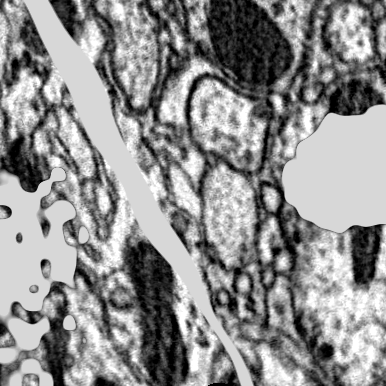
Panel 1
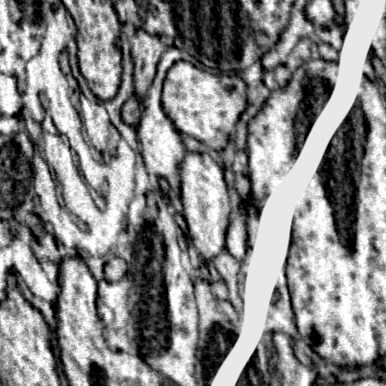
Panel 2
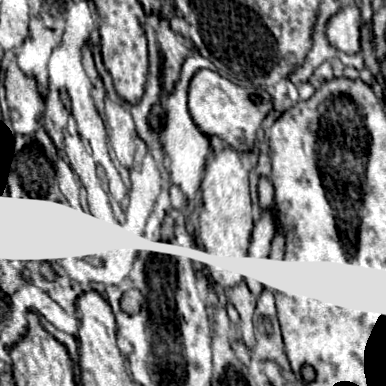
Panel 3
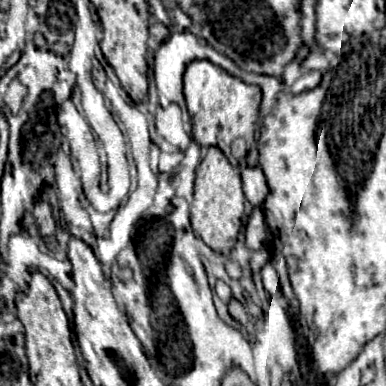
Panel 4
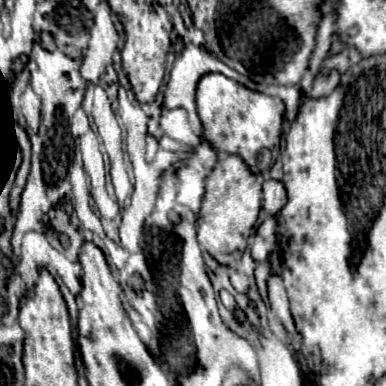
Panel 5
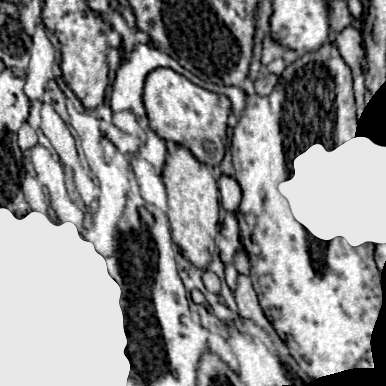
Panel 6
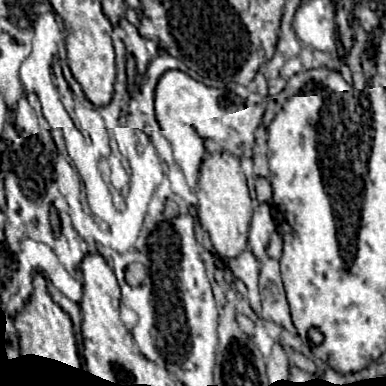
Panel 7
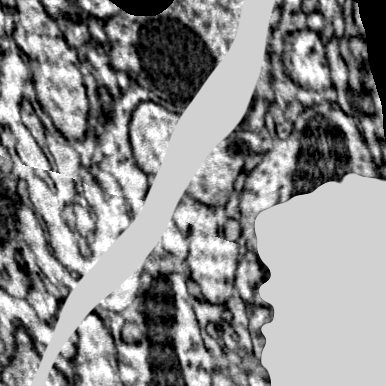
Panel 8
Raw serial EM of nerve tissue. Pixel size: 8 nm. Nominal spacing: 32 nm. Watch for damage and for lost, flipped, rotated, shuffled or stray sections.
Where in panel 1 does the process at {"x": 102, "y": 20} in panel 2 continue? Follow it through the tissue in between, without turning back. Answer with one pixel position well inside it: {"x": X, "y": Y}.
{"x": 137, "y": 30}

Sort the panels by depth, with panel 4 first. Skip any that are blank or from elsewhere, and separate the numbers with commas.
4, 5, 6, 1, 8, 7, 3, 2

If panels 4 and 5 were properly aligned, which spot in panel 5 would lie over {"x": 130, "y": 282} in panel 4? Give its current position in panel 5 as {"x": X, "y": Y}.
{"x": 138, "y": 288}

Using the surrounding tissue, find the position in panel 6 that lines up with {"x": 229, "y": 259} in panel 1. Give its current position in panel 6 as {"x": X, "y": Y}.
{"x": 197, "y": 259}

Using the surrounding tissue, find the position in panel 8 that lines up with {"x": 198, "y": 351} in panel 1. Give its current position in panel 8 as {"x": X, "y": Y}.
{"x": 197, "y": 380}

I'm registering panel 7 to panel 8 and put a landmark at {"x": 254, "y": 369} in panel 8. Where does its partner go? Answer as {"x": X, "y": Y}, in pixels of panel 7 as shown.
{"x": 261, "y": 322}

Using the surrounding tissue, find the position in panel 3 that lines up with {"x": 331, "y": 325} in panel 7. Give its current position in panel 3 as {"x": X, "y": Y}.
{"x": 324, "y": 363}

